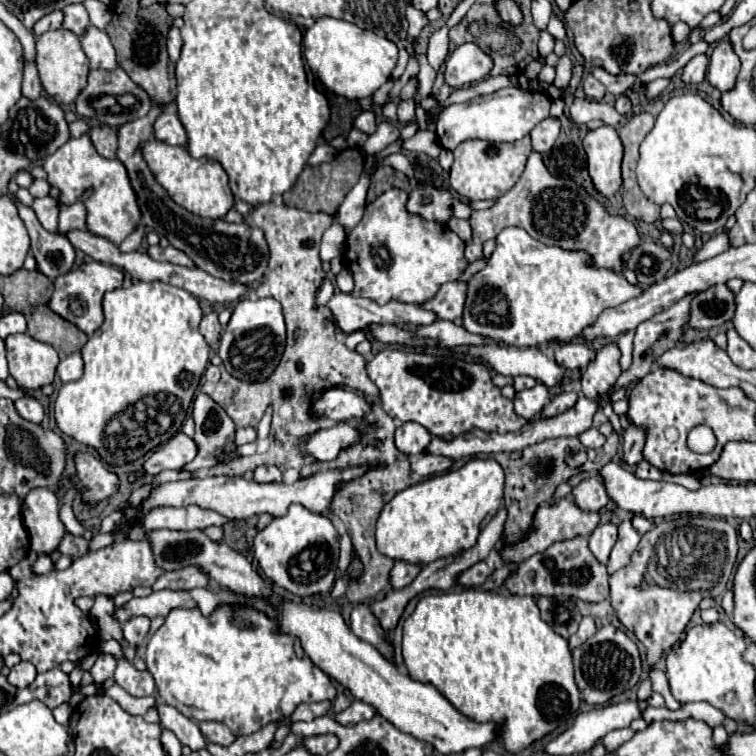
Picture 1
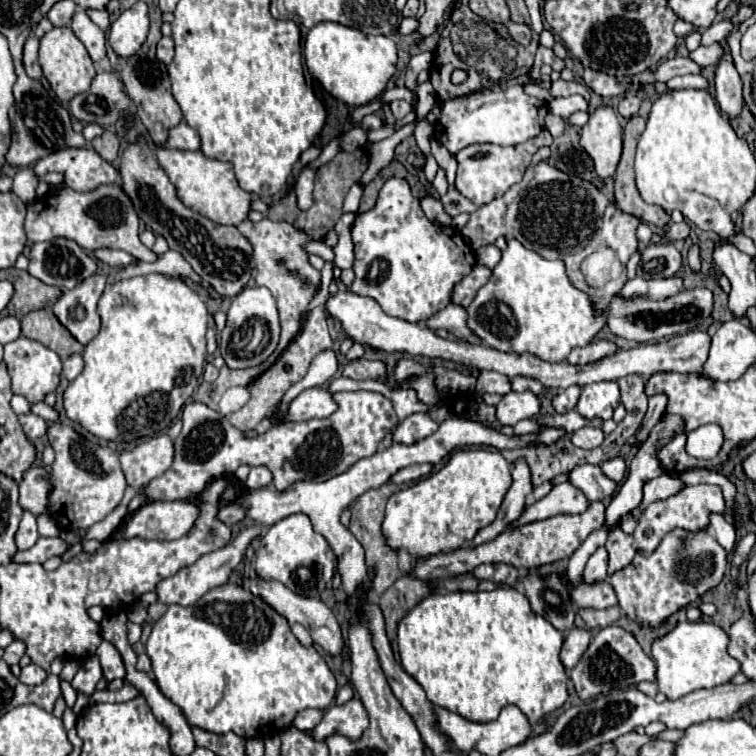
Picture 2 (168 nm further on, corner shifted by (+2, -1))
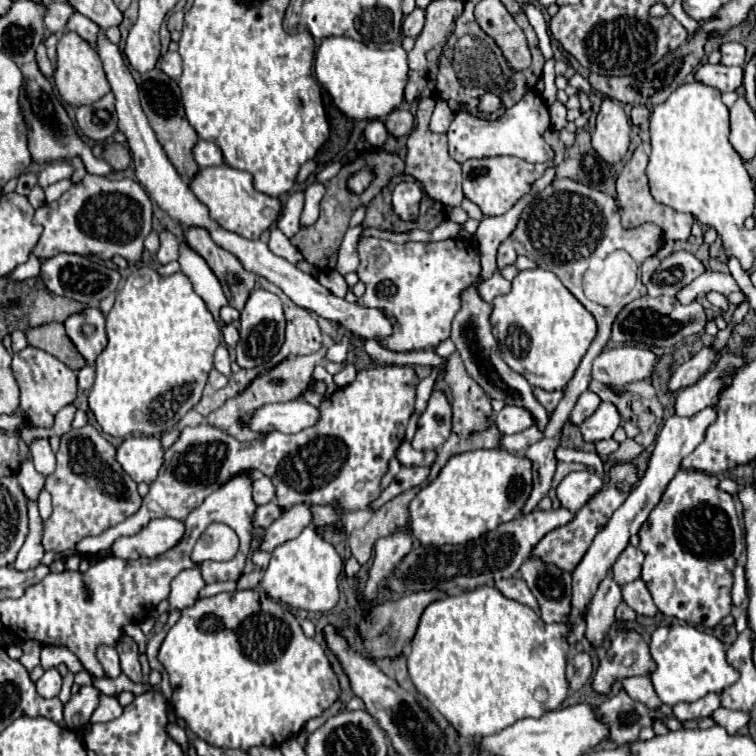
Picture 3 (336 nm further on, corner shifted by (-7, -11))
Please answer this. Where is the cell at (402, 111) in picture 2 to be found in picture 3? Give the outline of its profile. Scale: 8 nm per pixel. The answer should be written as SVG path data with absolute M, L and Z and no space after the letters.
M397 108L383 120L383 124L391 136L401 138L401 136L407 136L415 128L415 118L407 108Z

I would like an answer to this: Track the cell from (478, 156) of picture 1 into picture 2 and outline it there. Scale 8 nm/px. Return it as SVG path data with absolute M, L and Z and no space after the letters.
M542 130L538 136L526 140L524 144L516 144L510 148L504 146L496 146L496 144L472 144L462 148L456 154L458 160L458 174L456 174L456 188L462 196L466 196L468 200L472 200L476 206L488 204L494 198L502 196L512 184L522 180L524 170L530 166L534 152L540 146L550 146L552 144L552 136L548 130Z

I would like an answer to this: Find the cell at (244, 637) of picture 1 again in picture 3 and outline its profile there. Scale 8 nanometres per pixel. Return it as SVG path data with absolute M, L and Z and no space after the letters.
M237 590L233 594L217 594L217 596L211 596L211 598L197 600L193 606L181 610L179 622L167 632L167 636L165 636L165 640L159 648L159 662L169 672L169 680L171 680L171 688L173 688L171 700L173 700L177 716L181 716L189 724L193 734L197 734L201 740L205 740L213 746L219 746L219 748L249 750L253 746L281 746L291 736L295 738L309 718L319 716L339 696L339 682L337 682L337 676L335 676L323 648L313 638L307 638L303 634L297 618L289 612L289 608L281 606L279 602L273 602L271 598L263 596L259 590Z

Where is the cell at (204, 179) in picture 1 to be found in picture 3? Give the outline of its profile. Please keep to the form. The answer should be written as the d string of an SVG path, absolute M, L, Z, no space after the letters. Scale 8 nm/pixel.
M227 164L215 166L215 168L201 168L199 174L191 182L191 190L195 196L209 208L209 214L219 226L225 230L237 232L249 240L259 240L265 230L271 228L273 222L277 222L281 214L281 200L267 196L253 186L253 176L249 172L231 168Z

